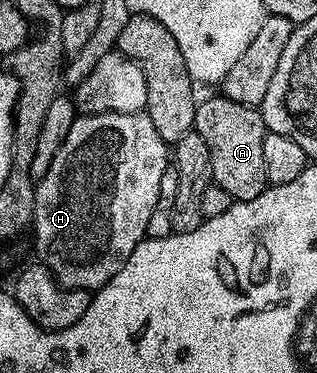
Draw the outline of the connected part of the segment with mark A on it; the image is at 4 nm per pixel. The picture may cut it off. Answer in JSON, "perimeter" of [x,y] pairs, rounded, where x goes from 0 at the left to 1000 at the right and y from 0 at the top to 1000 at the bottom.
{"perimeter":[[[678,249],[669,265],[653,265],[625,279],[615,292],[615,338],[609,343],[625,362],[647,367],[647,389],[659,389],[659,421],[666,424],[666,477],[710,517],[722,517],[732,536],[770,544],[798,539],[798,528],[842,509],[849,493],[836,475],[836,367],[845,349],[830,322],[826,295],[779,287],[770,276],[751,276],[716,265],[700,249]]]}

